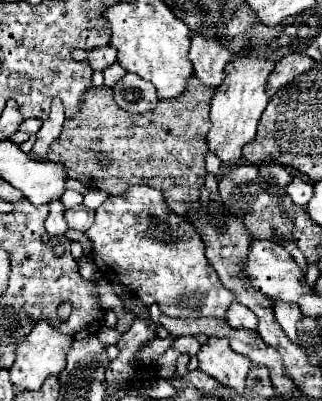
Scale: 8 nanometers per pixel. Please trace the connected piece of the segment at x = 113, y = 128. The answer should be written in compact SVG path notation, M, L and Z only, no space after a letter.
M191 76L189 88L181 100L159 100L159 104L145 114L129 114L117 108L117 104L113 104L109 88L91 86L81 98L79 112L65 120L61 136L51 144L47 152L47 160L65 164L65 168L69 170L69 176L73 180L79 180L87 188L105 190L113 196L123 194L129 186L135 186L135 184L157 188L161 190L171 212L175 212L177 216L183 216L185 220L191 220L189 212L199 208L199 190L205 184L205 176L207 176L205 156L209 150L205 144L205 136L211 128L209 104L213 94L215 94L215 88L205 88L197 80L197 76Z

